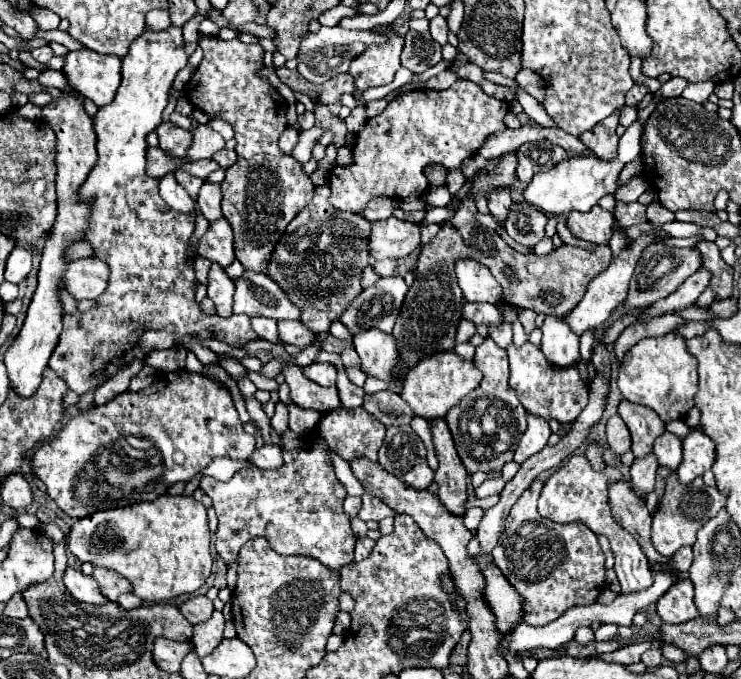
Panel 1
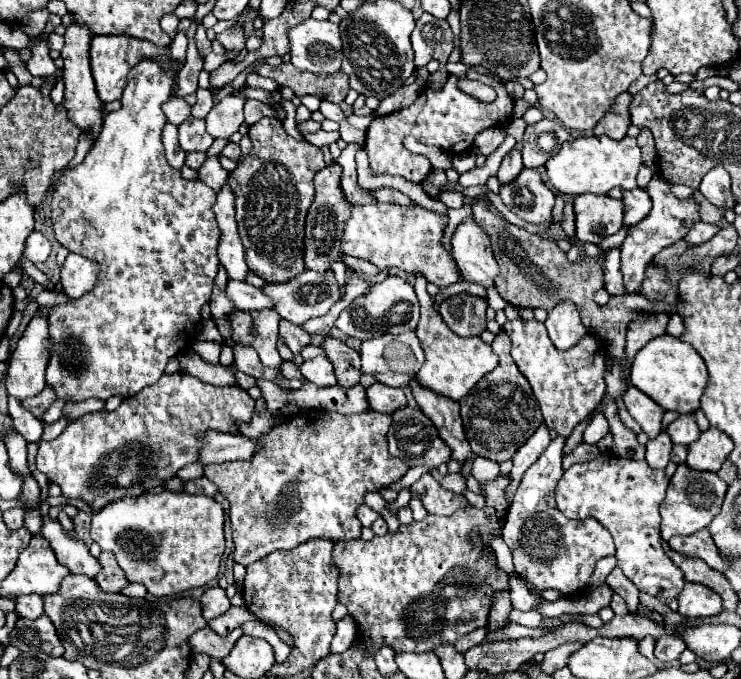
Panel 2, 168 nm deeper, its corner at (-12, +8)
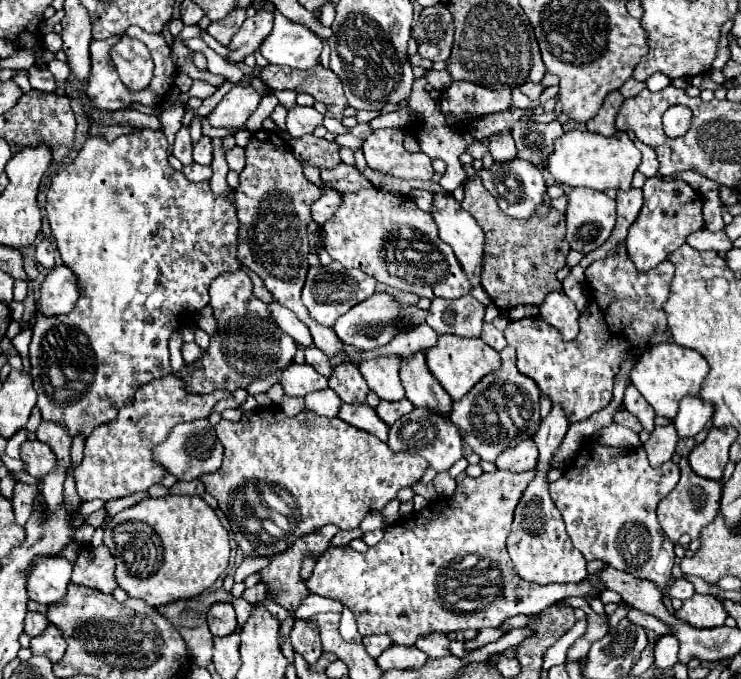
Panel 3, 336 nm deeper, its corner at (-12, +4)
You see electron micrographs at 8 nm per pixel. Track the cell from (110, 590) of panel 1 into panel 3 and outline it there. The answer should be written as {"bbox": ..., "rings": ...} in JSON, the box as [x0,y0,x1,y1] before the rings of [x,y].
{"bbox":[72,545,118,593],"rings":[[[82,545],[80,557],[74,563],[72,583],[86,585],[102,593],[112,593],[118,587],[114,577],[114,567],[116,565],[112,553],[104,545],[100,545],[98,549],[90,545]]]}

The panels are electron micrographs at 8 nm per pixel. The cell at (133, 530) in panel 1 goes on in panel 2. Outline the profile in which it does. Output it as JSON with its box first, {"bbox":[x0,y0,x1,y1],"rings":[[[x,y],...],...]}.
{"bbox":[90,491,224,597],"rings":[[[162,491],[158,495],[144,493],[140,497],[124,497],[106,505],[92,517],[90,537],[102,547],[102,551],[112,551],[118,565],[126,573],[128,581],[142,583],[146,591],[154,597],[176,595],[194,587],[204,587],[218,575],[220,559],[224,555],[224,509],[212,497],[206,495],[188,495],[188,493],[170,493]]]}

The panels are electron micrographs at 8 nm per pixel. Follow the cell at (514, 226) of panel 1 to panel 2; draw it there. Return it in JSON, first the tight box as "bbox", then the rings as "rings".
{"bbox":[500,169,554,223],"rings":[[[522,169],[514,181],[500,185],[500,197],[524,221],[548,223],[552,217],[554,193],[544,185],[536,169]]]}

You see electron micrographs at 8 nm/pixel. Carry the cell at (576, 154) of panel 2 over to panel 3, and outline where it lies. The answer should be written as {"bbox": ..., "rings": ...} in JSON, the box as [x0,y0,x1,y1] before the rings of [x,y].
{"bbox":[548,131,640,191],"rings":[[[568,131],[564,137],[556,139],[554,153],[548,157],[548,171],[558,185],[566,187],[588,187],[594,191],[622,189],[628,191],[632,175],[640,165],[640,151],[634,147],[630,137],[616,131],[612,137],[588,133],[588,131]]]}

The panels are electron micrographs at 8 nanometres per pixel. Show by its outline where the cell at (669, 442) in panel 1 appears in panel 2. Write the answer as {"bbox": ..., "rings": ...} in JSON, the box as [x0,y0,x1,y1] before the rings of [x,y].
{"bbox":[666,413,700,445],"rings":[[[694,413],[680,415],[674,423],[670,423],[670,427],[666,431],[674,443],[682,443],[682,445],[690,445],[700,437],[700,429],[696,425]]]}

